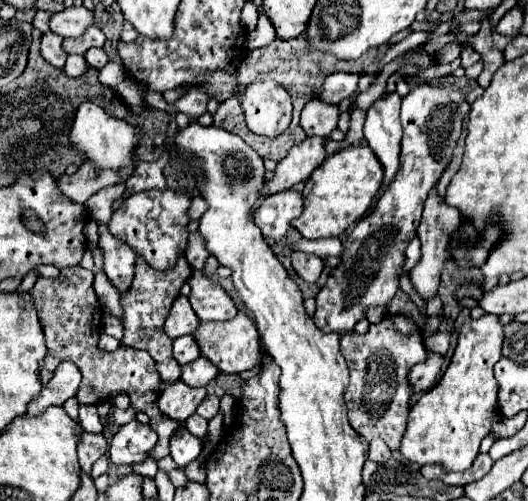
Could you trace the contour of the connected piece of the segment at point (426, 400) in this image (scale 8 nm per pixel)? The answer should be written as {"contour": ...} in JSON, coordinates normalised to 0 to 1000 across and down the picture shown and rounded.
{"contour":[[[917,627],[905,639],[883,639],[875,647],[860,711],[833,762],[799,786],[777,814],[773,850],[758,890],[765,914],[792,922],[795,930],[830,922],[845,938],[886,938],[886,930],[894,930],[913,874],[943,834],[943,770],[932,731],[951,715],[951,683],[955,655],[936,627]]]}

